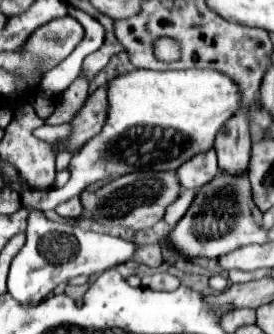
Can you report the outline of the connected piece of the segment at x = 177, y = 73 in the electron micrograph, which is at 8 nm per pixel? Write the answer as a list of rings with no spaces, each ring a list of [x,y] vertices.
[[[135,70],[109,82],[109,106],[103,132],[73,154],[69,182],[51,192],[31,190],[21,194],[21,206],[47,212],[105,176],[119,178],[139,170],[177,170],[191,156],[215,146],[215,136],[241,110],[243,96],[235,80],[219,70]]]

